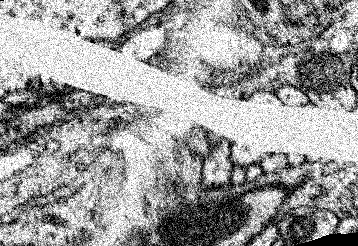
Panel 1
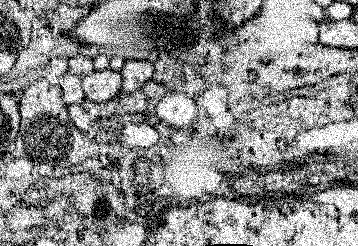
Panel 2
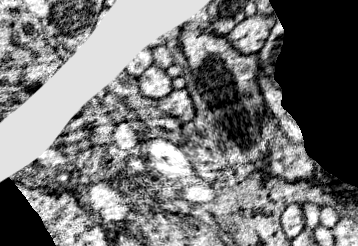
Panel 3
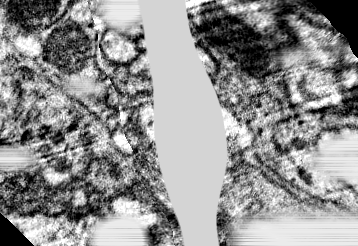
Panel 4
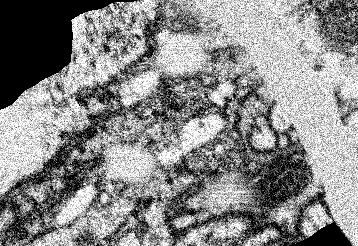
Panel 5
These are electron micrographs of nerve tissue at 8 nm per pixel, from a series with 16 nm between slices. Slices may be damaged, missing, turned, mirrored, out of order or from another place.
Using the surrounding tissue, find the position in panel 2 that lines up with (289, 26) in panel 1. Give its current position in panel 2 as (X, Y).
(69, 194)

